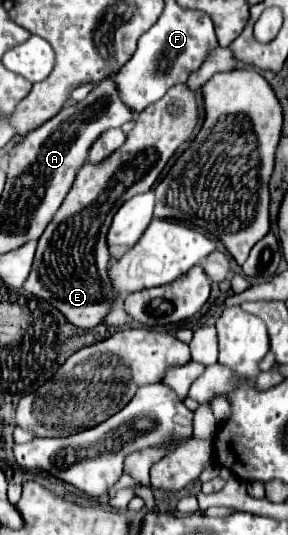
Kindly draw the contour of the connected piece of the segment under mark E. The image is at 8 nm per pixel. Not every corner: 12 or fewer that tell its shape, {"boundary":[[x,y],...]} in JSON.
{"boundary":[[176,84],[118,152],[86,164],[38,240],[24,290],[74,326],[102,324],[114,212],[194,138]]}

